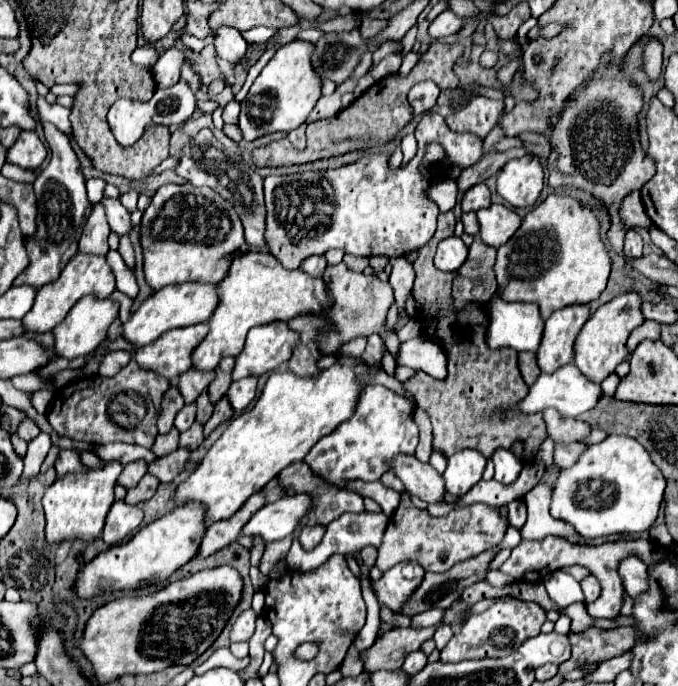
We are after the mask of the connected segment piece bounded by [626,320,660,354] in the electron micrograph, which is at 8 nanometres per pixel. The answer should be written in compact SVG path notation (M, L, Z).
M644 320L644 324L640 324L638 328L634 328L634 332L630 332L630 336L628 336L628 340L626 340L626 348L628 348L628 352L632 354L634 348L636 348L642 340L646 340L646 338L656 340L658 336L660 336L660 324L658 324L656 320Z

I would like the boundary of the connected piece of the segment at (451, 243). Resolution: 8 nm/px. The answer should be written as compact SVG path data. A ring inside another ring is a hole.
M450 236L438 244L434 264L444 272L454 272L466 262L466 256L468 256L468 246L462 242L462 238Z

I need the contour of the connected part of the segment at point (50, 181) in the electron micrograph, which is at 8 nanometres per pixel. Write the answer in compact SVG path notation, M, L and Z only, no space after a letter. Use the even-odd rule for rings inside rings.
M44 122L44 136L52 150L50 164L38 174L34 182L36 198L38 198L38 216L36 216L36 232L26 238L26 252L30 264L24 272L20 272L14 280L16 286L32 286L40 288L48 282L58 280L60 272L68 264L70 258L78 254L78 240L82 236L82 226L92 214L92 204L86 196L86 178L80 170L80 162L76 152L70 146L66 134L62 134L56 126Z

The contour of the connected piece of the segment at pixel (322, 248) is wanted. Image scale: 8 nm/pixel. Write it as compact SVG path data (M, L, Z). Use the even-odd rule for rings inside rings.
M436 112L424 114L416 128L418 154L408 166L390 172L382 166L372 166L372 158L362 158L338 170L304 172L290 176L264 178L268 228L266 244L284 268L298 268L306 256L324 254L330 248L340 248L354 256L406 256L412 250L430 242L436 230L438 204L430 200L428 188L432 182L448 176L458 166L460 170L480 162L484 152L484 140L470 132L454 132L444 118ZM430 144L440 144L446 156L430 168L430 174L422 172L422 158Z

